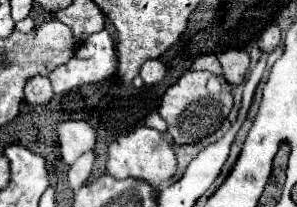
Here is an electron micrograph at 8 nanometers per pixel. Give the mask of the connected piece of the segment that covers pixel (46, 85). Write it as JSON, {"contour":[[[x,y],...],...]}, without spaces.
{"contour":[[[32,76],[26,82],[26,102],[30,104],[46,104],[54,96],[50,80],[46,76]]]}

